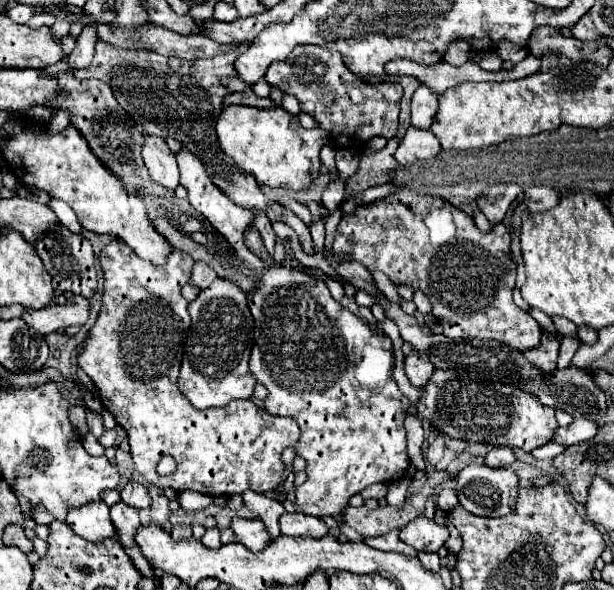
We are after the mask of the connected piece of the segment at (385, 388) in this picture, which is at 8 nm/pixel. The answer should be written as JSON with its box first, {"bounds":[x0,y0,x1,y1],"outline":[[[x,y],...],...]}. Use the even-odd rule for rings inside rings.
{"bounds":[176,146,410,518],"outline":[[[186,146],[176,152],[176,162],[180,168],[180,184],[188,190],[188,202],[194,206],[194,210],[204,214],[208,222],[230,242],[238,258],[262,278],[254,292],[246,294],[256,322],[250,370],[256,380],[268,388],[264,410],[276,416],[288,414],[302,430],[302,436],[294,448],[296,454],[306,460],[308,480],[296,488],[296,504],[304,514],[336,518],[346,508],[350,496],[360,494],[372,484],[396,484],[410,466],[404,430],[404,418],[410,402],[392,378],[394,350],[388,346],[392,342],[388,336],[372,330],[364,320],[342,308],[330,296],[330,290],[322,280],[300,274],[298,270],[288,270],[280,264],[266,268],[266,264],[244,246],[244,232],[254,218],[252,212],[236,206],[222,190],[218,190],[218,186],[214,186],[206,174],[202,162]]]}

